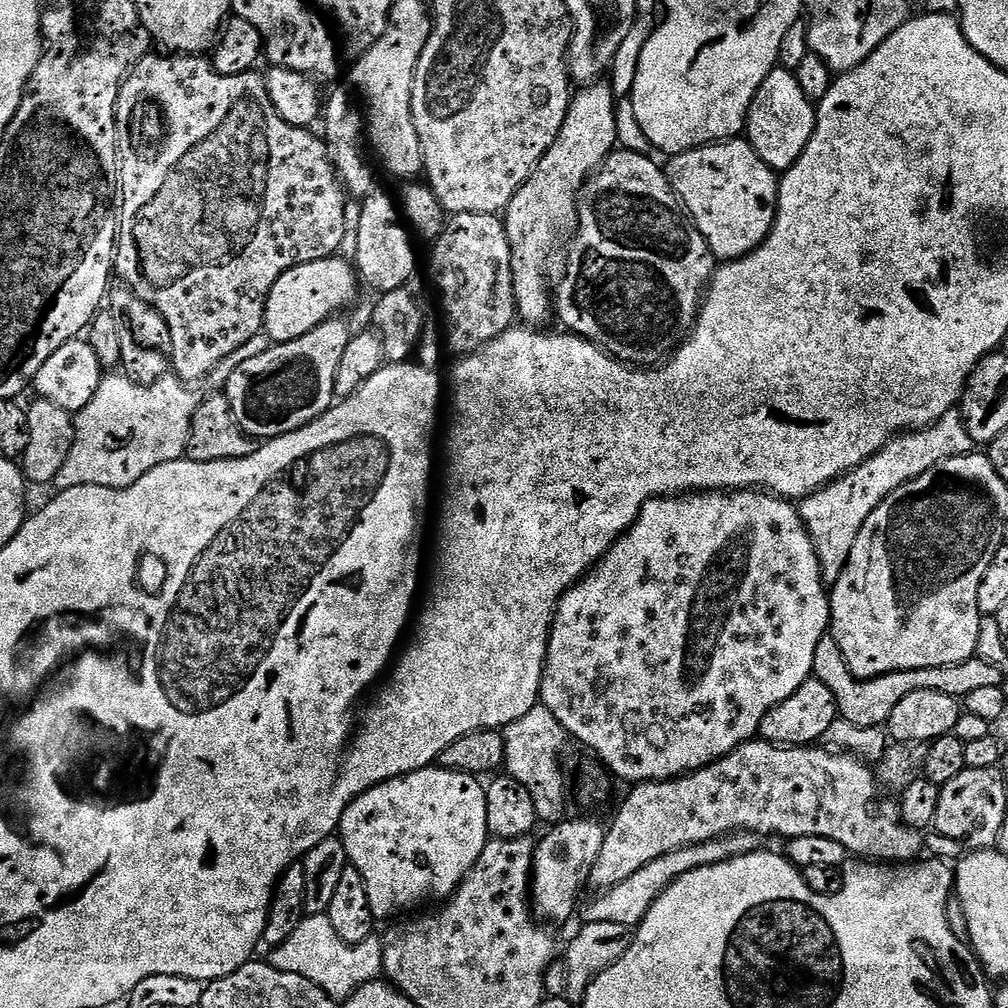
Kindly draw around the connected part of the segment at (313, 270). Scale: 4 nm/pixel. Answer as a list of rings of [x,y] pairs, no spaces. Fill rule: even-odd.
[[[340,256],[303,263],[288,270],[271,287],[264,311],[264,332],[273,343],[285,344],[310,333],[318,325],[335,317],[356,298],[358,276],[353,265]]]

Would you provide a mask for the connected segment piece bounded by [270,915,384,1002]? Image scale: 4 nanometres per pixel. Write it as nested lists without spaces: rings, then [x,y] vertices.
[[[327,915],[305,918],[286,942],[271,949],[270,955],[270,962],[275,968],[286,974],[302,974],[302,978],[310,978],[310,982],[326,990],[326,994],[337,1002],[348,1000],[362,986],[379,981],[384,971],[379,935],[367,936],[357,944],[347,944],[334,934],[334,926],[330,926]]]

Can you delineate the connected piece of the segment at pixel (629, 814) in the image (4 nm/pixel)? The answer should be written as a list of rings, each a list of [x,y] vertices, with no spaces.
[[[753,738],[747,744],[738,746],[730,754],[726,754],[718,762],[710,766],[700,768],[696,772],[689,772],[687,776],[678,776],[675,780],[655,780],[649,784],[638,784],[631,789],[632,792],[620,804],[620,813],[612,820],[612,825],[607,825],[602,842],[602,850],[598,854],[598,862],[594,862],[594,870],[590,870],[589,885],[596,890],[613,888],[618,886],[618,882],[626,882],[630,874],[638,874],[642,866],[654,862],[654,858],[662,858],[666,854],[674,854],[674,850],[689,848],[702,842],[716,840],[720,836],[730,836],[733,832],[755,832],[761,838],[767,836],[784,836],[785,841],[794,838],[834,838],[834,842],[842,842],[842,846],[853,857],[863,858],[869,862],[912,862],[925,851],[925,837],[917,829],[908,827],[900,816],[900,805],[895,799],[889,798],[882,791],[880,781],[874,775],[873,769],[859,757],[845,752],[828,752],[820,749],[820,746],[805,746],[803,748],[794,748],[791,746],[781,746],[779,744],[770,744],[767,740]]]

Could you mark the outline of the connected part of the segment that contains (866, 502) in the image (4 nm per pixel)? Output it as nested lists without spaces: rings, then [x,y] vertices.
[[[953,410],[945,414],[937,424],[893,438],[886,447],[878,450],[878,454],[862,462],[862,466],[838,477],[813,496],[805,496],[799,501],[798,511],[810,534],[812,545],[816,548],[825,585],[831,586],[838,582],[866,518],[874,514],[877,506],[891,492],[918,478],[918,474],[926,474],[926,470],[930,470],[938,462],[964,456],[973,451],[973,448],[972,439],[970,434],[966,434],[966,426],[960,419],[959,411]]]

